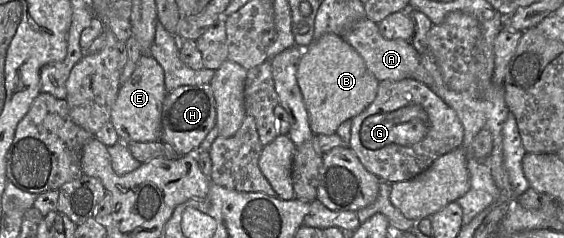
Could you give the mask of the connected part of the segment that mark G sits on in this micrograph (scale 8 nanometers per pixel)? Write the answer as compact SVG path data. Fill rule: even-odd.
M414 79L383 80L374 100L351 119L348 147L367 171L381 181L410 180L440 156L462 146L463 126L456 112L431 88Z

